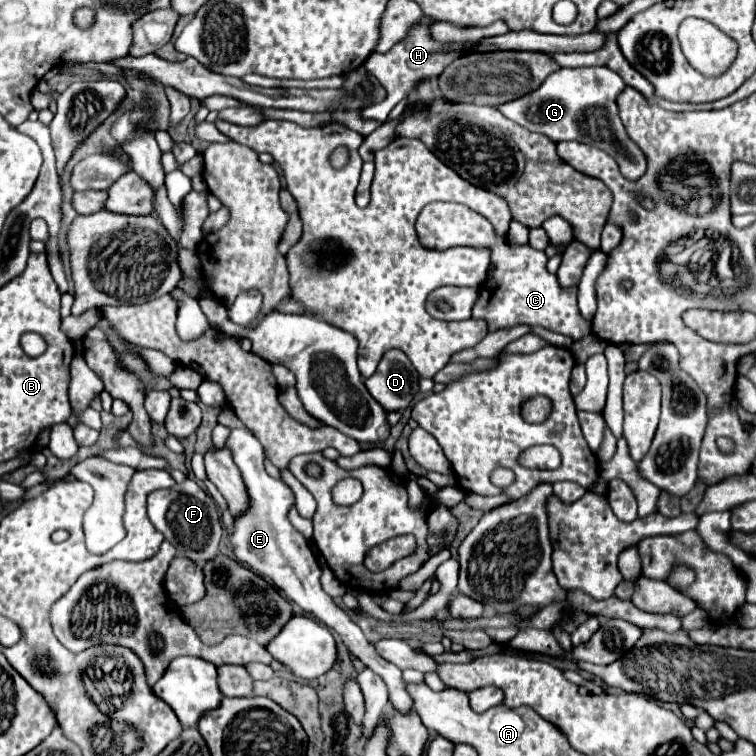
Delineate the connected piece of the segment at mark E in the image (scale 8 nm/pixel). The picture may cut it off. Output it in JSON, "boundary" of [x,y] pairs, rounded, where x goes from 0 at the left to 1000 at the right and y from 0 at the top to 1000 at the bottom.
{"boundary":[[[308,566],[300,579],[300,593],[306,595],[308,611],[319,622],[321,635],[327,638],[327,651],[332,653],[332,675],[327,675],[327,680],[321,680],[321,683],[316,683],[316,688],[311,688],[311,706],[306,709],[306,720],[308,720],[313,741],[319,746],[329,749],[332,754],[337,754],[340,759],[358,765],[361,772],[366,778],[372,778],[385,796],[390,796],[403,810],[414,812],[430,828],[443,833],[451,841],[454,852],[462,857],[462,862],[470,865],[485,884],[491,884],[509,899],[509,905],[515,910],[515,929],[520,931],[520,937],[528,942],[541,942],[546,937],[546,926],[536,913],[530,886],[525,881],[520,881],[517,876],[501,870],[501,865],[496,865],[493,852],[485,849],[485,844],[480,841],[478,831],[470,823],[464,823],[459,810],[451,807],[427,783],[425,770],[422,770],[425,751],[422,751],[406,714],[401,712],[401,706],[396,706],[380,685],[380,677],[388,669],[390,656],[377,638],[364,635],[353,627],[351,614],[348,614],[351,601],[348,601],[348,590],[343,587],[343,582],[324,566]]]}

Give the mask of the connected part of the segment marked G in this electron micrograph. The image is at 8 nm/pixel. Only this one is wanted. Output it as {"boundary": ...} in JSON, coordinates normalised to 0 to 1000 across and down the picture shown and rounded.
{"boundary":[[[792,87],[739,90],[718,108],[718,114],[713,114],[713,119],[679,135],[663,138],[660,146],[673,159],[702,175],[721,177],[734,190],[745,185],[766,185],[784,190],[798,201],[806,201],[806,206],[819,217],[821,230],[832,238],[843,238],[856,225],[856,209],[851,206],[851,198],[829,180],[827,167],[819,156],[816,130],[824,119],[827,108],[811,93]]]}

